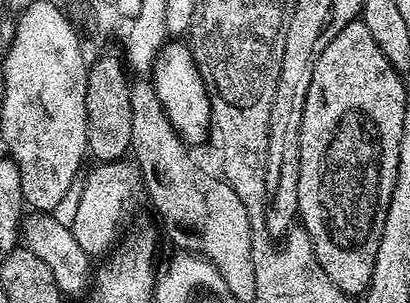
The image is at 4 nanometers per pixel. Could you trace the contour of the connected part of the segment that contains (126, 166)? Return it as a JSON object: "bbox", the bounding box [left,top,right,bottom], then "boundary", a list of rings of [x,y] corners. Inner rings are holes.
{"bbox":[71,160,140,257],"boundary":[[[113,160],[96,164],[82,180],[81,200],[75,221],[71,226],[73,236],[91,257],[106,254],[118,240],[119,225],[126,217],[131,201],[140,190],[140,168],[130,160]]]}

